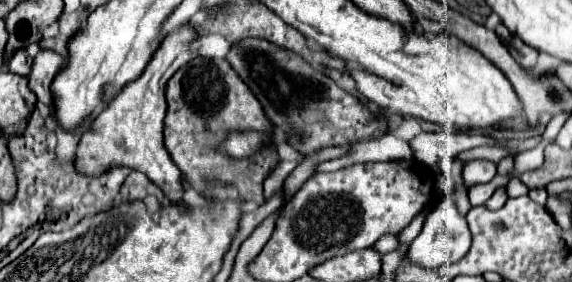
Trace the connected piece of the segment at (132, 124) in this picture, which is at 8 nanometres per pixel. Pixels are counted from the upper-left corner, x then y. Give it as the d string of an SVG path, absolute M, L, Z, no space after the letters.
M184 22L180 24L170 36L164 38L160 48L156 50L154 58L146 66L142 78L126 84L122 88L122 94L114 98L114 102L108 104L98 118L90 122L90 128L84 130L80 136L78 148L76 148L76 160L74 166L80 174L86 176L100 176L102 172L110 168L130 168L144 172L150 180L154 180L172 202L182 202L182 186L180 186L180 170L170 160L164 142L162 142L162 120L166 114L166 84L174 72L184 66L190 58L196 58L198 54L192 50L192 44L200 38L200 34L194 34L194 24Z

